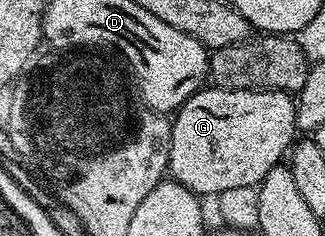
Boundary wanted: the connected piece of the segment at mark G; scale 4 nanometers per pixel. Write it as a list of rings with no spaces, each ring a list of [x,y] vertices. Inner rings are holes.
[[[207,85],[194,91],[179,107],[178,111],[174,112],[171,119],[171,140],[169,141],[169,161],[167,162],[170,178],[176,183],[185,185],[200,197],[206,197],[206,195],[218,197],[221,193],[225,193],[225,189],[258,188],[259,182],[265,177],[265,173],[269,173],[269,169],[280,166],[296,142],[295,104],[296,100],[285,91],[226,91],[223,87],[214,85]]]

